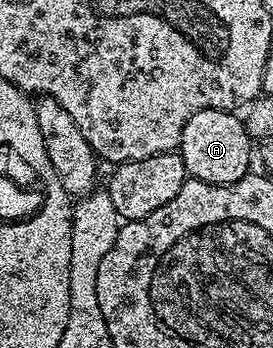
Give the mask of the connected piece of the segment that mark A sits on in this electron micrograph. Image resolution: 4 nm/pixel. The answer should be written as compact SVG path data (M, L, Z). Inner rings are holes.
M202 109L202 113L194 113L194 117L186 121L178 153L191 178L207 183L233 183L249 174L251 167L248 166L252 159L254 163L254 141L248 136L244 120L239 114L218 109Z

